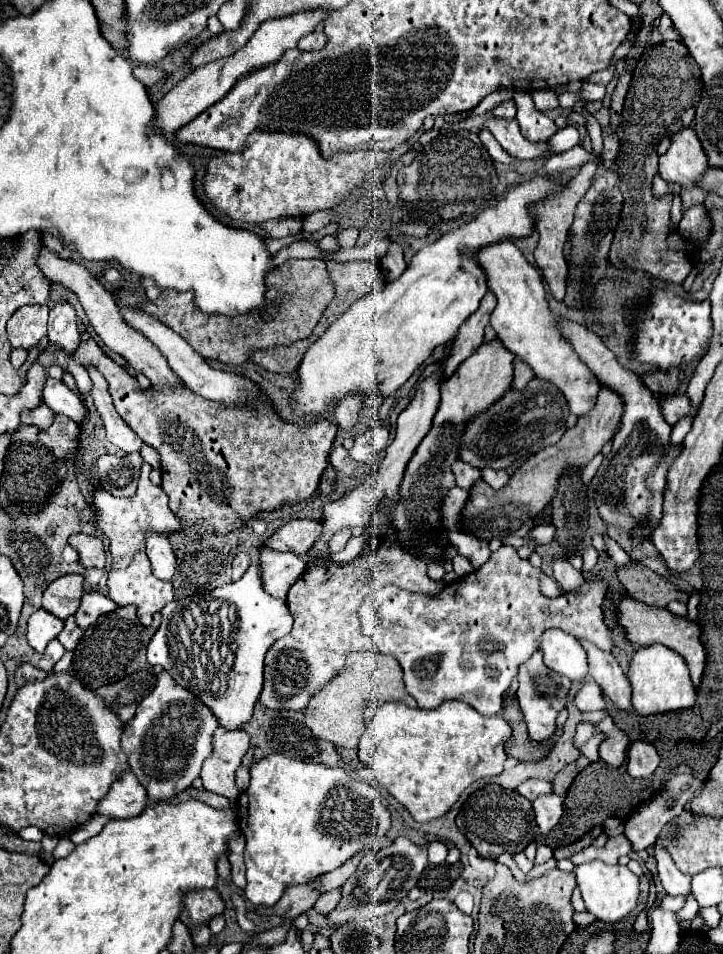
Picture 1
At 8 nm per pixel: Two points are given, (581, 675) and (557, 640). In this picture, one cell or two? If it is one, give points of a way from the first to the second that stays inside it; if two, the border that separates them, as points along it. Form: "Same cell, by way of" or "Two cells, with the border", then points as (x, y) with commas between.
Same cell, by way of (564, 658)

